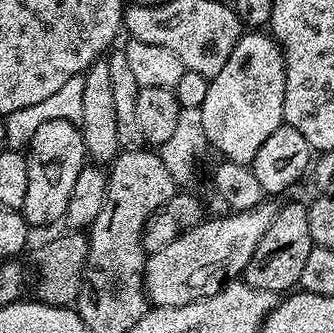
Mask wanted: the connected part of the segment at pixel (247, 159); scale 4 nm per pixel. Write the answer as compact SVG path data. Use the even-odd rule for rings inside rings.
M245 32L235 44L223 72L219 72L210 81L207 88L207 100L203 100L201 112L203 129L208 145L221 153L220 157L227 162L250 165L255 160L255 152L263 145L263 140L283 125L283 96L285 95L285 58L276 40L265 32Z

